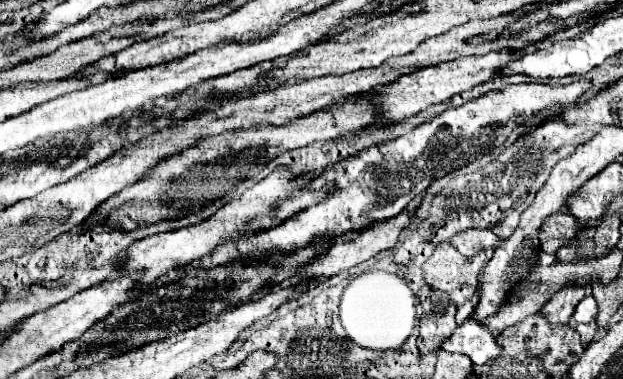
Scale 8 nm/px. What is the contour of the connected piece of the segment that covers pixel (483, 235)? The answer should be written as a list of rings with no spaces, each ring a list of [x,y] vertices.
[[[470,228],[470,230],[464,230],[456,236],[452,236],[448,240],[460,254],[464,256],[474,256],[478,254],[480,250],[486,250],[490,246],[494,246],[498,242],[496,236],[492,236],[490,230],[478,230],[478,228]]]

